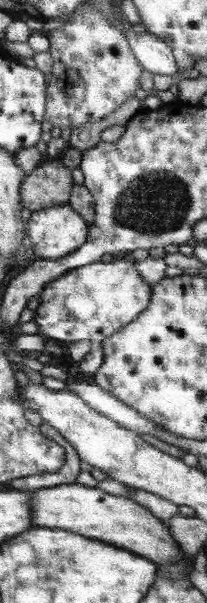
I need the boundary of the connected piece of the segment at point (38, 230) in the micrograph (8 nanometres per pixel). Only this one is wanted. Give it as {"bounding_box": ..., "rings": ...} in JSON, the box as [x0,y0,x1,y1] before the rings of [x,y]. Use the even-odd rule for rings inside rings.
{"bounding_box":[29,205,90,260],"rings":[[[70,205],[54,206],[34,212],[29,227],[29,243],[33,259],[57,260],[76,252],[89,237],[90,223]]]}

